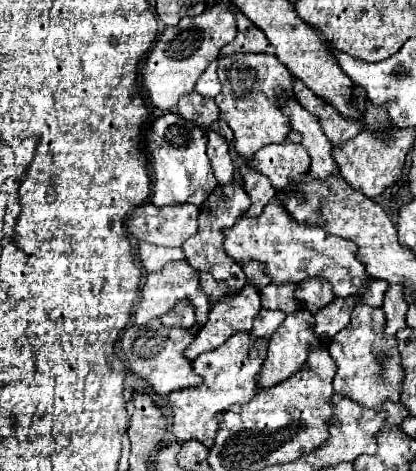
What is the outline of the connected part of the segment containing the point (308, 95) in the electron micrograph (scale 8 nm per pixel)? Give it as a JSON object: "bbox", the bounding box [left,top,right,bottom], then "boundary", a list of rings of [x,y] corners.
{"bbox":[293,78,361,146],"boundary":[[[295,78],[295,82],[293,82],[293,92],[295,92],[295,100],[301,106],[305,106],[313,116],[317,116],[317,120],[321,122],[321,128],[323,128],[325,136],[331,140],[331,144],[339,146],[345,140],[355,138],[361,132],[361,122],[345,120],[343,116],[339,116],[333,106],[329,106],[323,98],[313,94],[299,78]]]}

